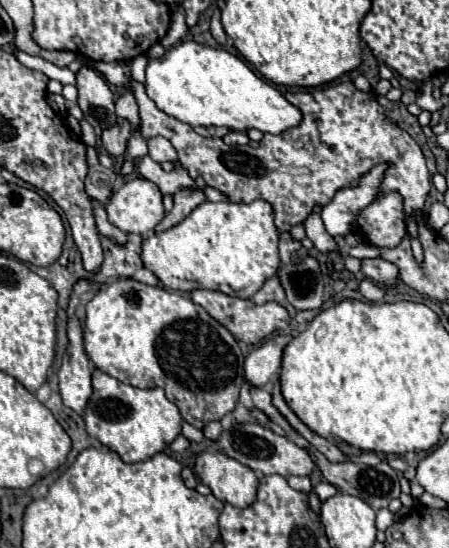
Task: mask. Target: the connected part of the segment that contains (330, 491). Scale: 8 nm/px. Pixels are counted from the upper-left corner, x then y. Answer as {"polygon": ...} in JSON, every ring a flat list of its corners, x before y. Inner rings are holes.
{"polygon":[[321,482,321,484,313,486,313,488,311,488,311,492,315,492,315,494,319,496,319,500,321,500,321,502,325,502,327,498,331,498,331,496,335,496,335,494,337,494,337,488,335,488,333,484,329,484,329,482]]}

